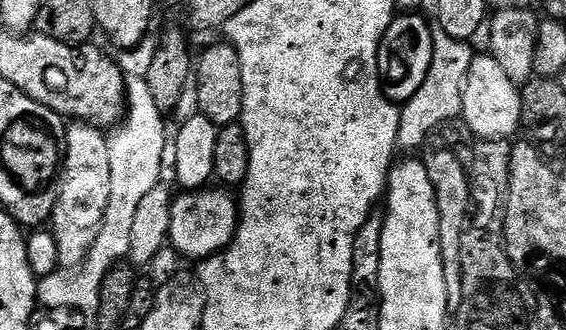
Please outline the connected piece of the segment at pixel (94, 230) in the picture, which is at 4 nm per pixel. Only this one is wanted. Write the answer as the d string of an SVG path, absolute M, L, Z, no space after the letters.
M74 121L67 126L64 140L64 158L60 163L60 174L56 180L58 196L54 212L49 221L58 250L58 267L63 272L73 273L81 267L82 262L92 253L92 245L96 245L96 237L100 237L100 229L104 225L104 213L108 209L108 197L112 197L112 143L105 139L103 132L89 123Z

